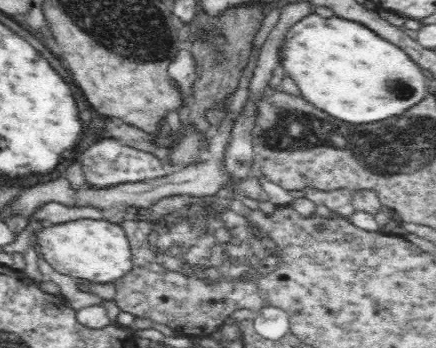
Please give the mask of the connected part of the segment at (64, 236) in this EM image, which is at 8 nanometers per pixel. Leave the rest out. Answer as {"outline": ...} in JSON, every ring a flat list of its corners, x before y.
{"outline":[[80,219,51,224,38,232,37,236,39,255,63,275,88,280,93,284,112,284,132,271,130,243,120,224,105,219]]}

